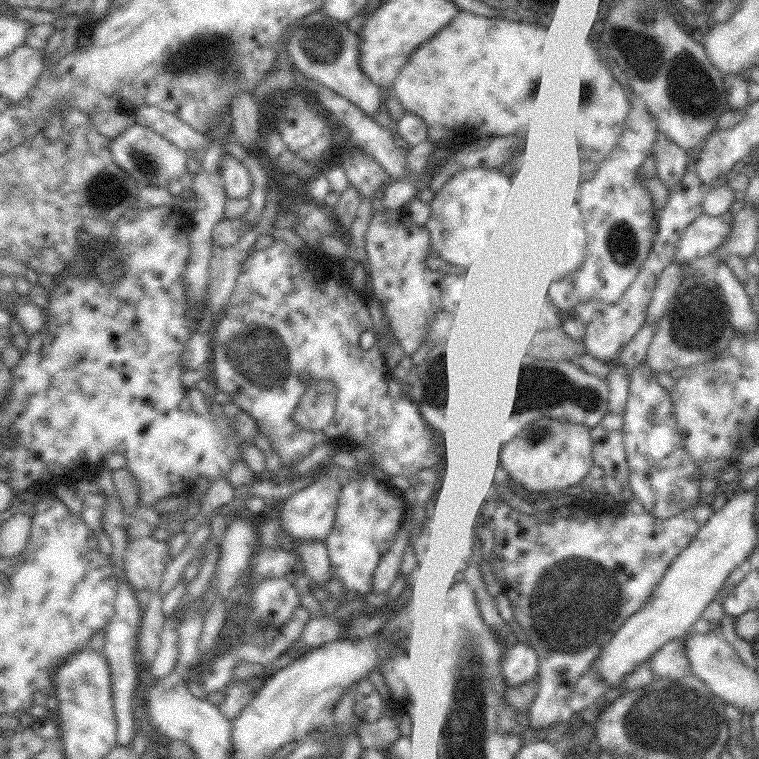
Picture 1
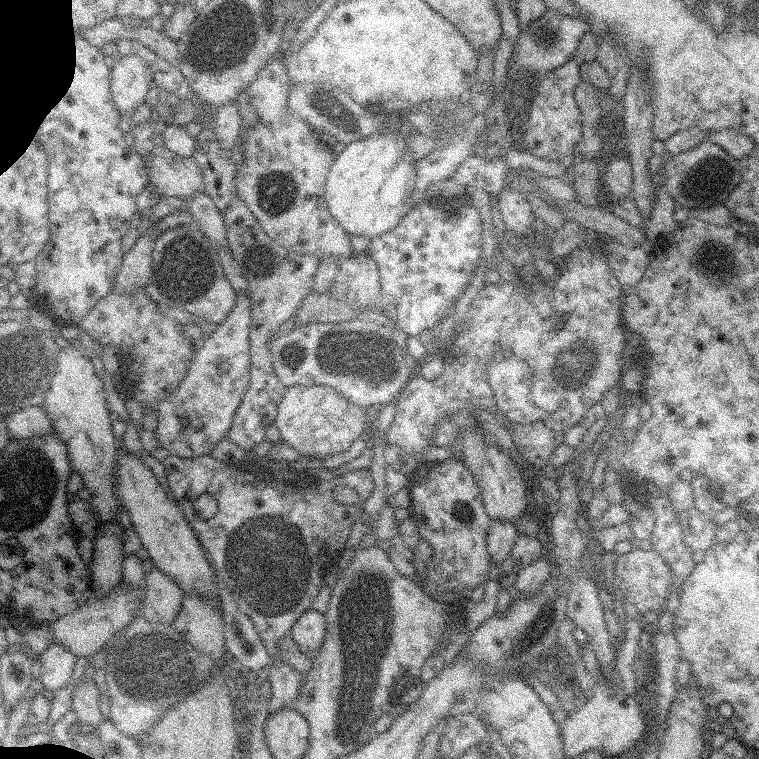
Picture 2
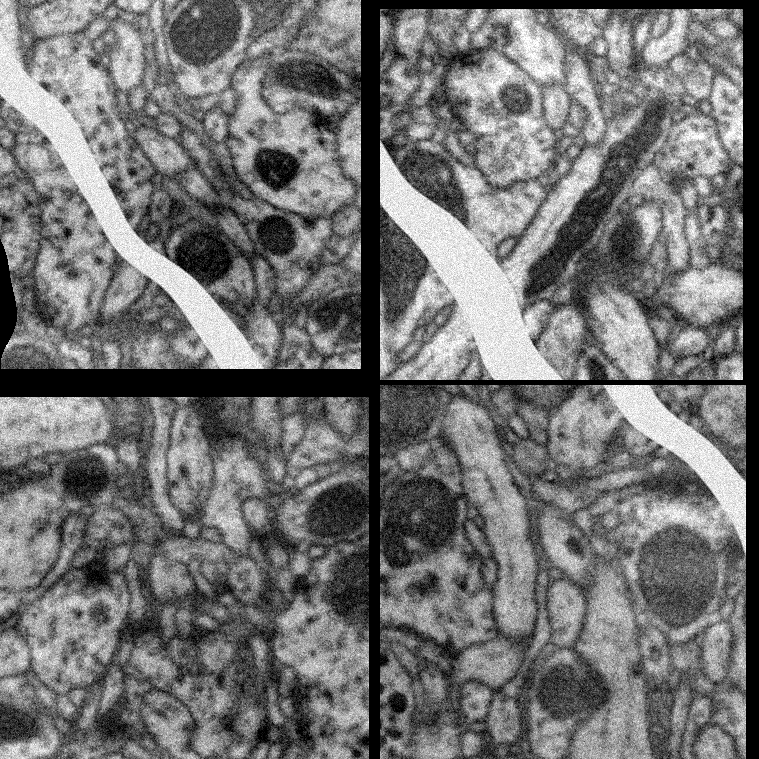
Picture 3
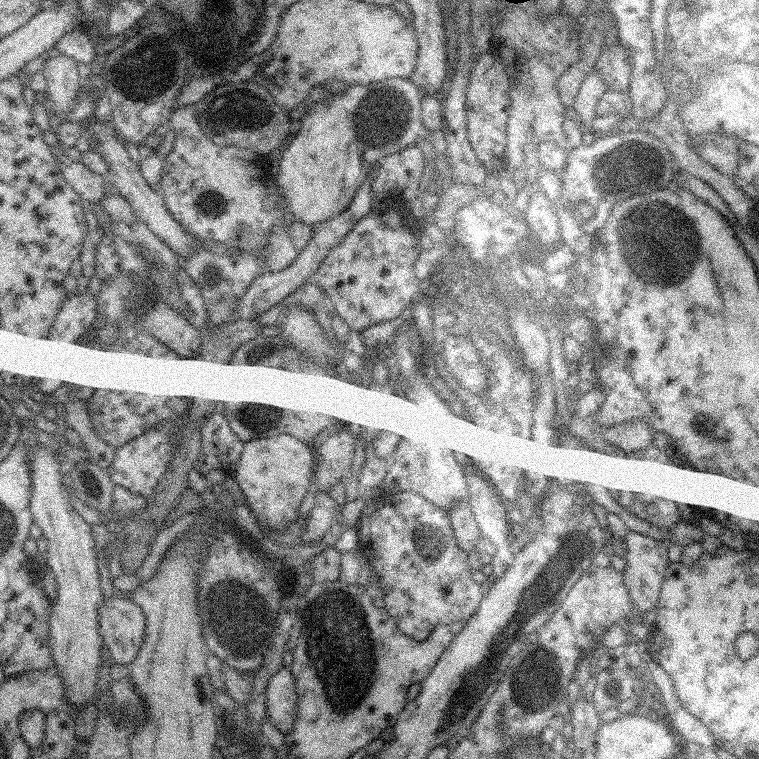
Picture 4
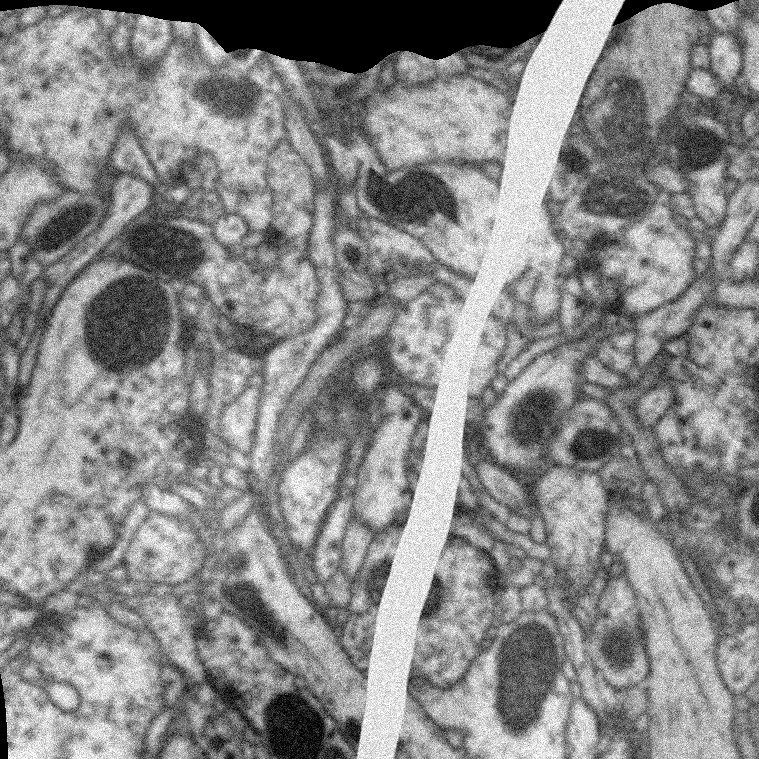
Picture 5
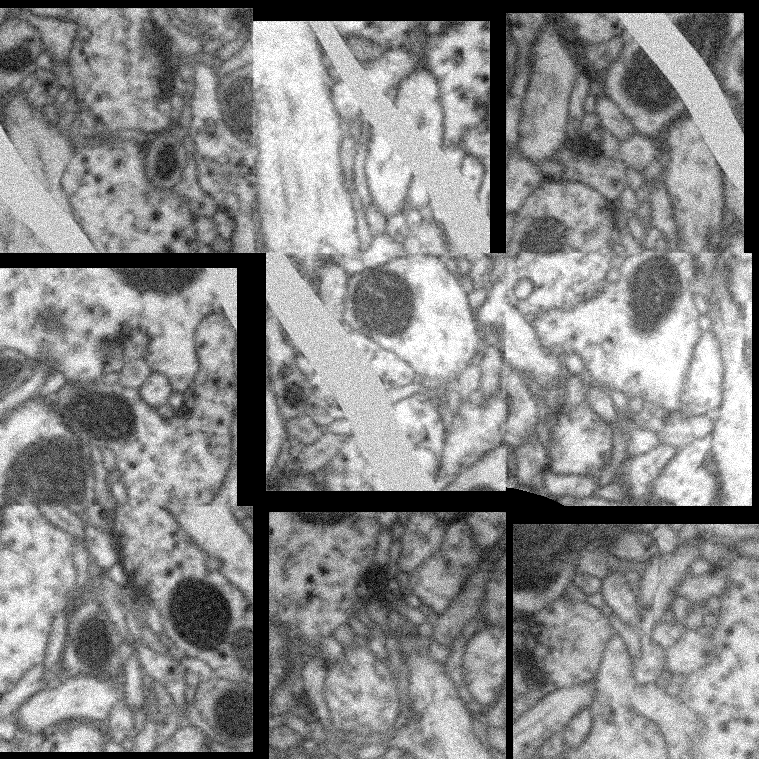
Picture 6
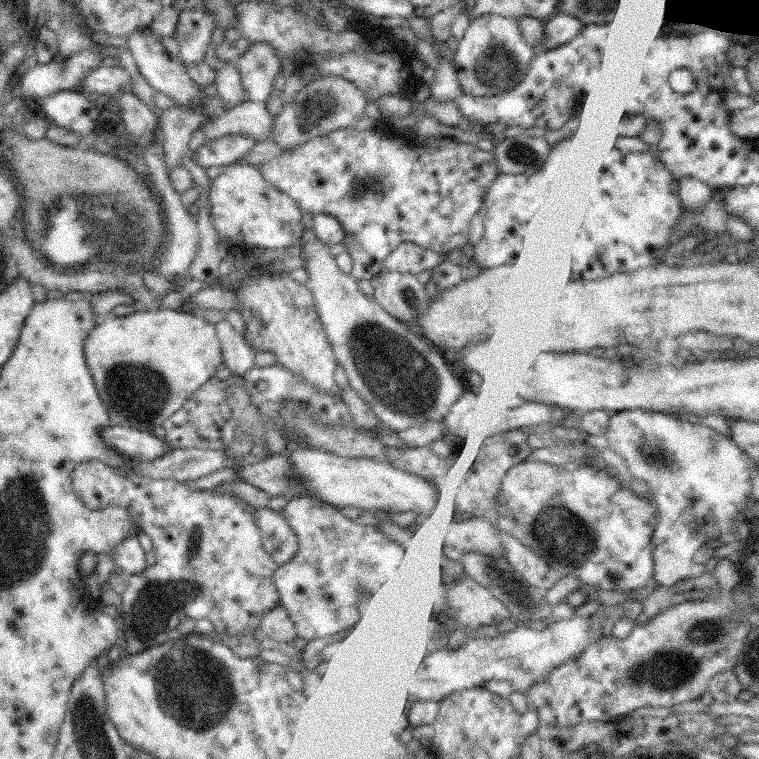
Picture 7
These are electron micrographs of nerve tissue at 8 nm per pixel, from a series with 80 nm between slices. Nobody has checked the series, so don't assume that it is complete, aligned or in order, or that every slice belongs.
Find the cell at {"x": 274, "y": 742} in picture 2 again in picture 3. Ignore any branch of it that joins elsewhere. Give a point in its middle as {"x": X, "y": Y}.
{"x": 716, "y": 756}

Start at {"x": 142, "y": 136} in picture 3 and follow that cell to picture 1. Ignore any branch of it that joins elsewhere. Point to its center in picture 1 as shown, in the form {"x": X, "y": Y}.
{"x": 704, "y": 234}

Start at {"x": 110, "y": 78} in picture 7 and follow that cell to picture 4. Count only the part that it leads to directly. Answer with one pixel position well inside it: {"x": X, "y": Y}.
{"x": 62, "y": 72}

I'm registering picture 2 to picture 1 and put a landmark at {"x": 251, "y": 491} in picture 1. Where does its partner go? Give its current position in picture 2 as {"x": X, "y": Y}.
{"x": 563, "y": 491}

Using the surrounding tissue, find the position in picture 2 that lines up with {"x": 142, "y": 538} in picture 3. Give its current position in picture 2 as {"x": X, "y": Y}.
{"x": 501, "y": 190}

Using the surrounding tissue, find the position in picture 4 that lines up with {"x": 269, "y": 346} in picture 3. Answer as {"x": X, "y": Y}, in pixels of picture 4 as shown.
{"x": 187, "y": 425}

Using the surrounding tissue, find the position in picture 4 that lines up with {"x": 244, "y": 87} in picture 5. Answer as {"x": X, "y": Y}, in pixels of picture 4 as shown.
{"x": 527, "y": 11}

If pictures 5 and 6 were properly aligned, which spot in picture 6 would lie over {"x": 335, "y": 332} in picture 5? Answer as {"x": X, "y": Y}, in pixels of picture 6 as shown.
{"x": 273, "y": 470}

